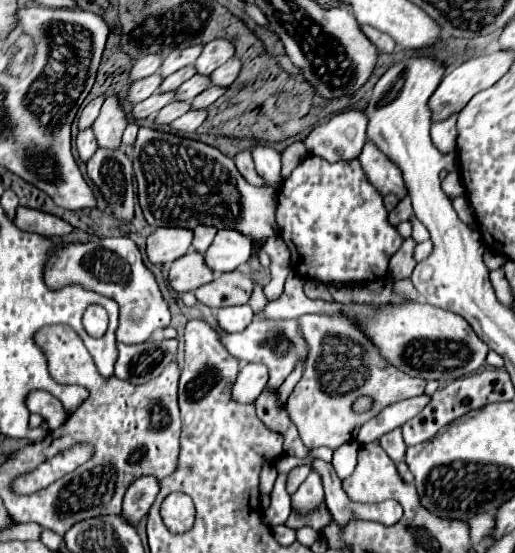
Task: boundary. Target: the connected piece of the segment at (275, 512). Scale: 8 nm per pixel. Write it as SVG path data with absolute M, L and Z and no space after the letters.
M280 473L278 479L276 479L276 485L274 485L274 491L272 491L272 499L270 499L270 507L264 509L264 521L270 525L270 527L276 527L276 525L284 525L288 515L290 515L290 495L286 493L284 489L286 485L286 473Z

